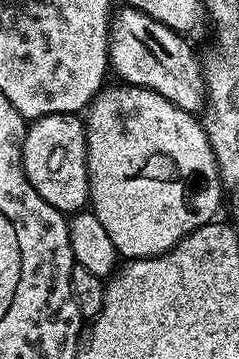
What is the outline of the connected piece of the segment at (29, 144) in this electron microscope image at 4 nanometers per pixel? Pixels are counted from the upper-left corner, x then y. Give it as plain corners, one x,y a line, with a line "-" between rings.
49,114
33,119
22,141
22,167
32,188
36,188
52,208
67,216
83,209
90,197
83,119
78,114

